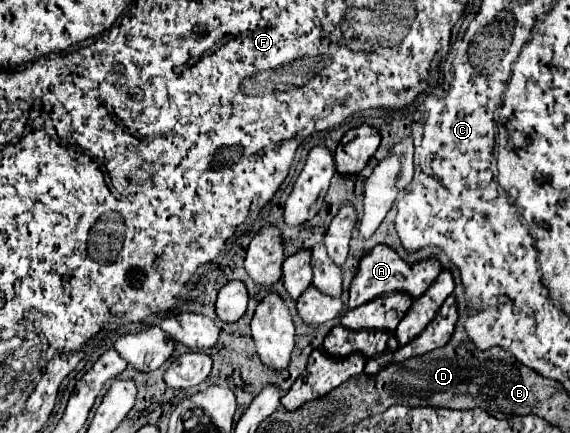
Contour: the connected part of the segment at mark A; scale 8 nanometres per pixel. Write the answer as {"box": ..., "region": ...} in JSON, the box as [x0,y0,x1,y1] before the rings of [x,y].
{"box":[348,244,440,308],"region":[[[380,244],[376,248],[372,248],[362,260],[360,260],[360,266],[358,266],[358,272],[352,280],[352,286],[350,286],[350,300],[348,300],[348,308],[356,308],[356,306],[362,306],[366,302],[370,302],[372,298],[378,298],[378,296],[384,296],[384,294],[390,294],[390,292],[402,292],[402,294],[408,294],[412,298],[418,298],[422,296],[428,286],[436,280],[436,276],[440,274],[440,264],[436,258],[430,258],[426,262],[418,262],[418,264],[406,264],[392,248]]]}

